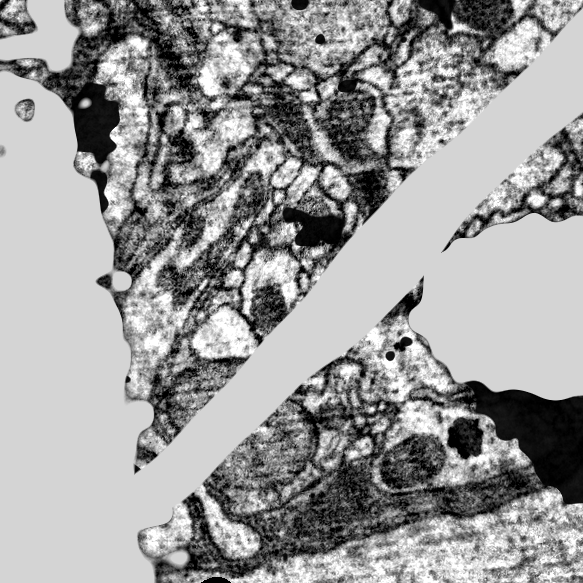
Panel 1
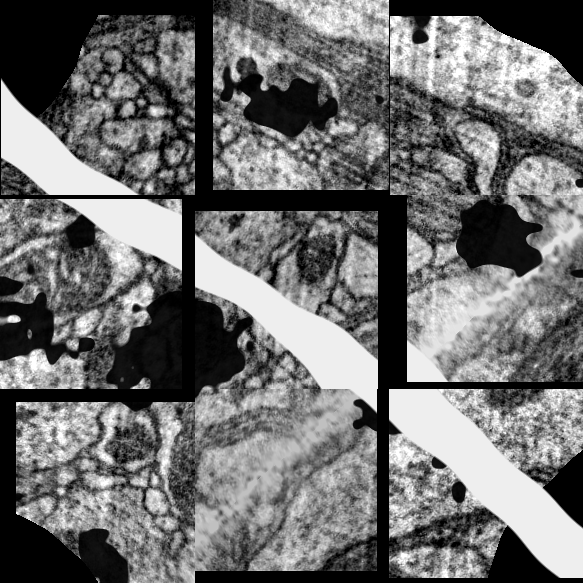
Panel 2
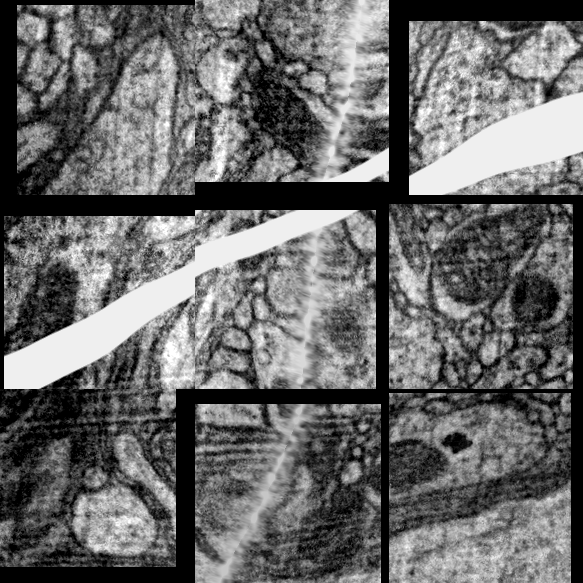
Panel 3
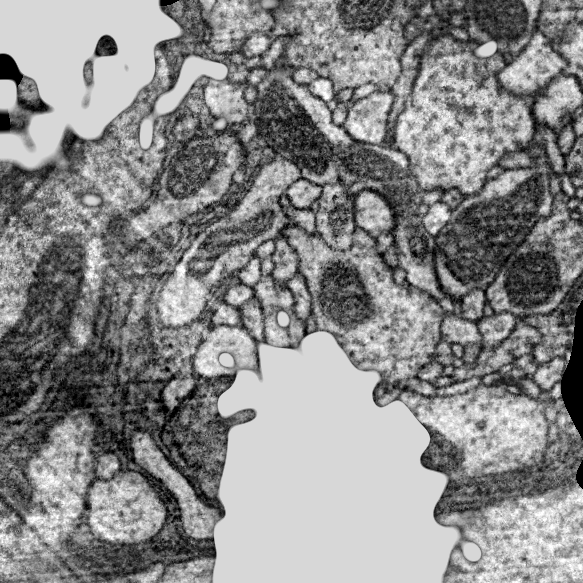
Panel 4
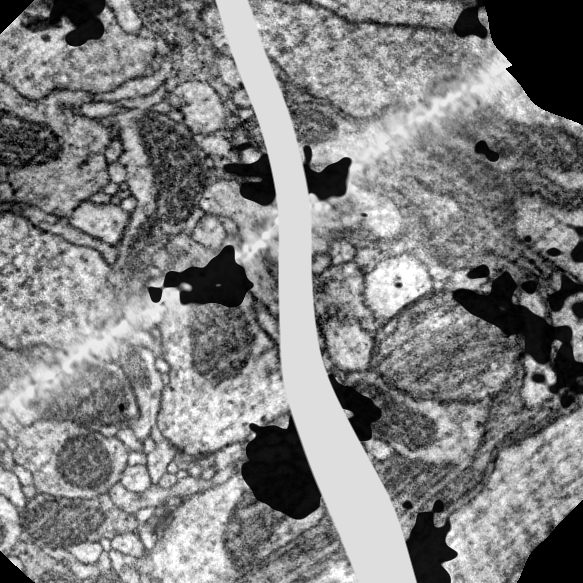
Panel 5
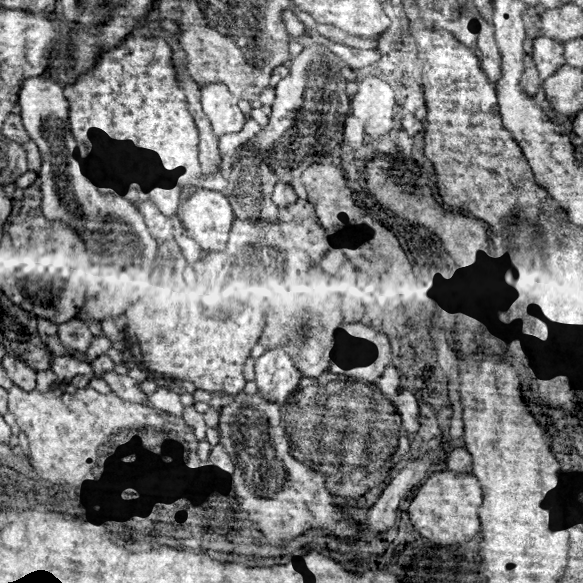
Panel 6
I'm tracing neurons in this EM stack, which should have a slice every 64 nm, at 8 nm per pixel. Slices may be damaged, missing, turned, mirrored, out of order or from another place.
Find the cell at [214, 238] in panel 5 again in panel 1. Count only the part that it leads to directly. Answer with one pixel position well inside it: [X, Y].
[288, 171]

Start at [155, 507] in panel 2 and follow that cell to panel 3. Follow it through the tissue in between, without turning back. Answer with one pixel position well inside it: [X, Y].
[314, 82]

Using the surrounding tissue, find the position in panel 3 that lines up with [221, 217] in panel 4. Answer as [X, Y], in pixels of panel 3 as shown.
[201, 232]

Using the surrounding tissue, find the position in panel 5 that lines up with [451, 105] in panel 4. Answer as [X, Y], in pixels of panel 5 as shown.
[35, 272]

